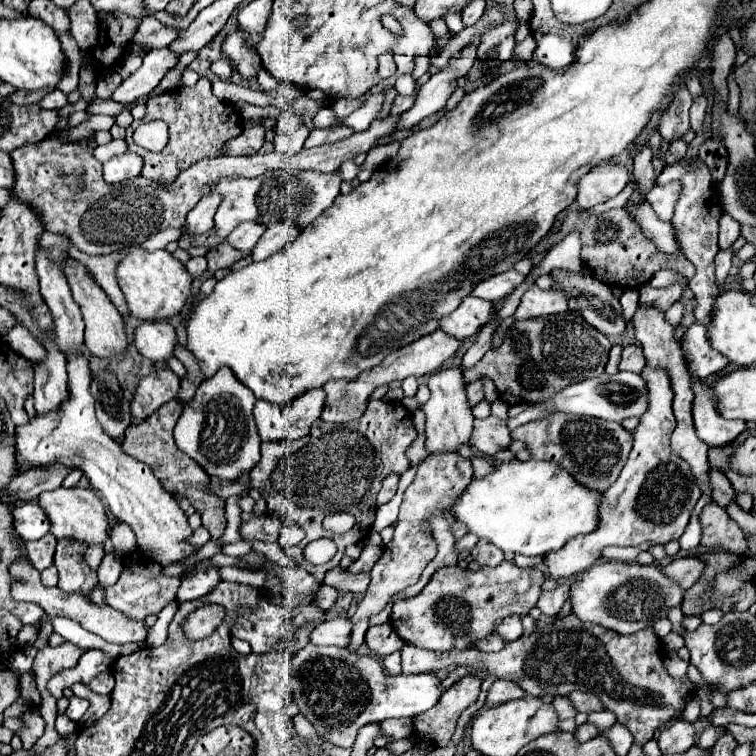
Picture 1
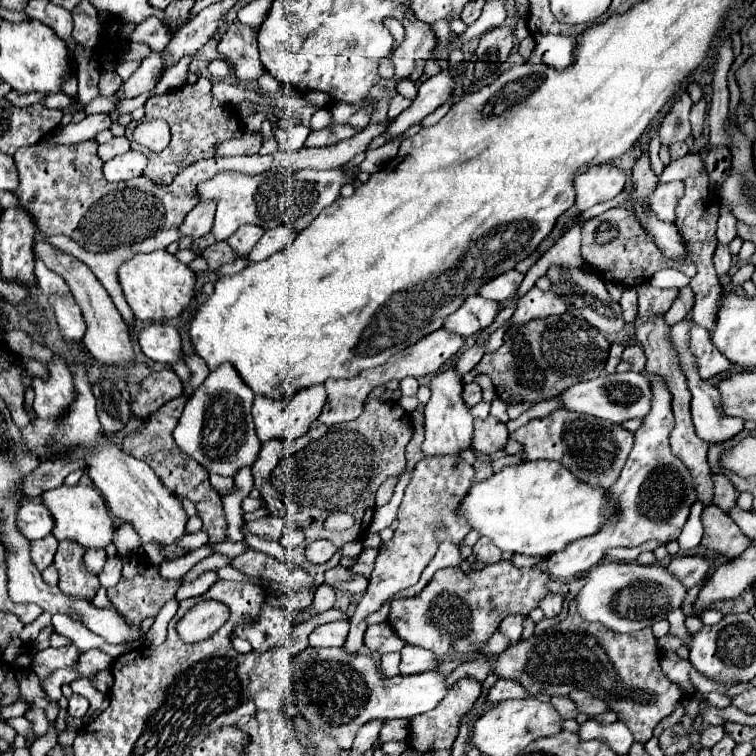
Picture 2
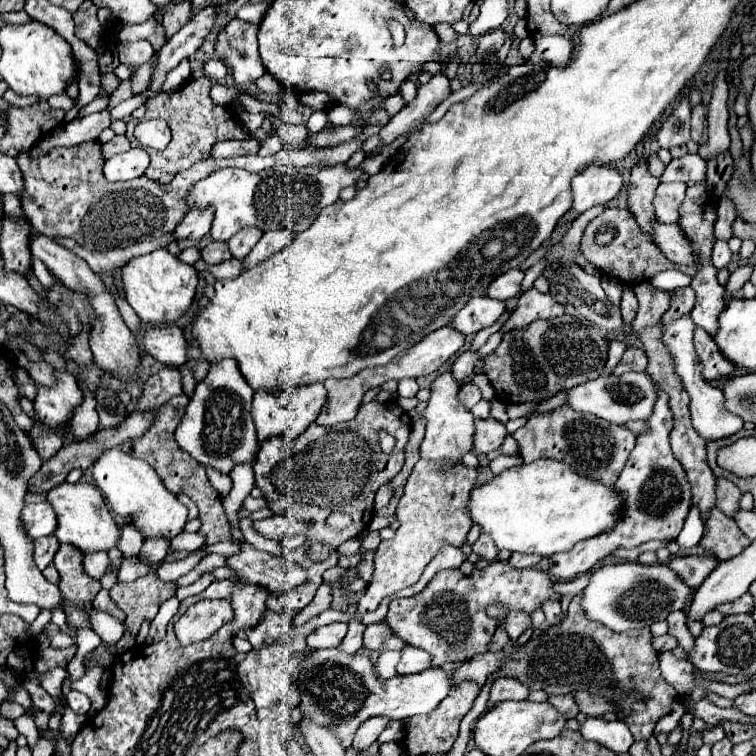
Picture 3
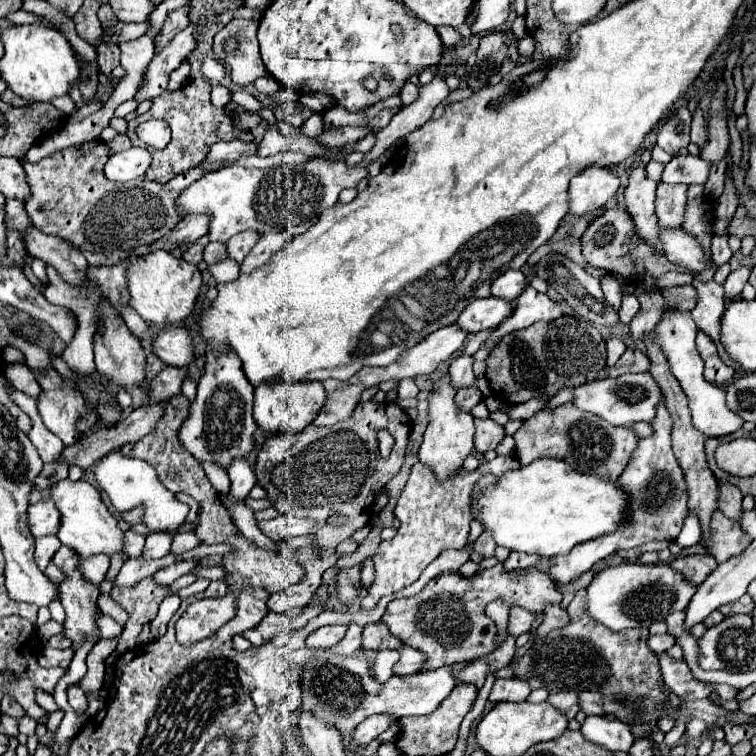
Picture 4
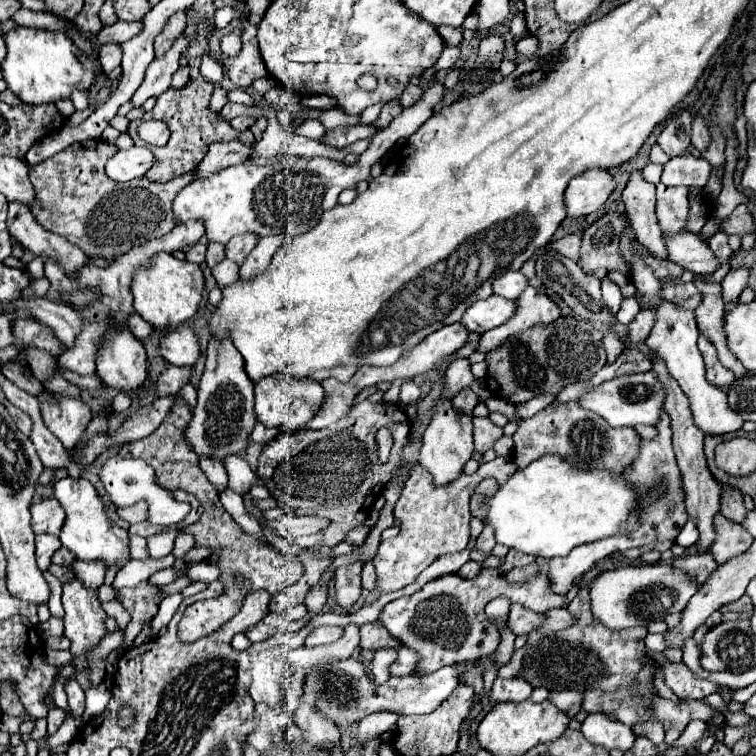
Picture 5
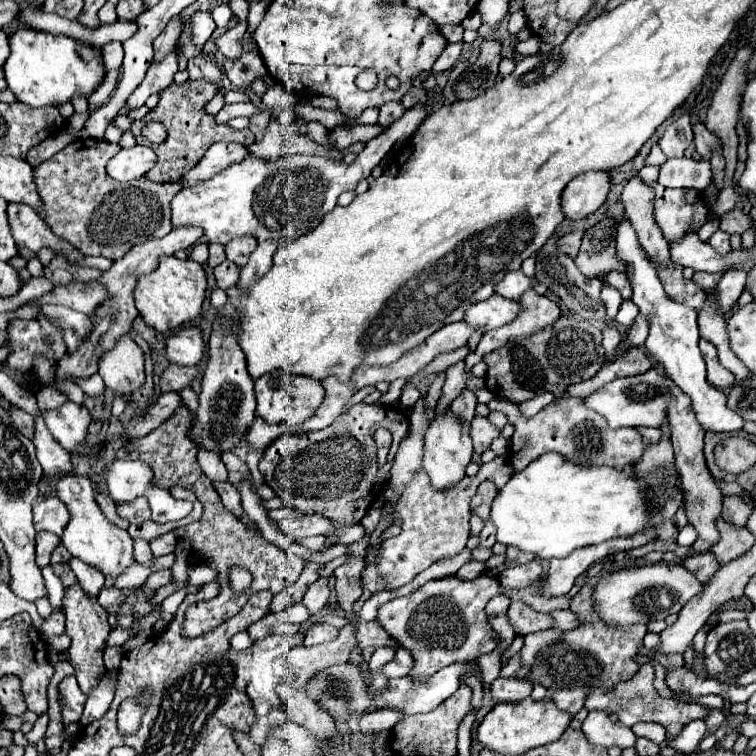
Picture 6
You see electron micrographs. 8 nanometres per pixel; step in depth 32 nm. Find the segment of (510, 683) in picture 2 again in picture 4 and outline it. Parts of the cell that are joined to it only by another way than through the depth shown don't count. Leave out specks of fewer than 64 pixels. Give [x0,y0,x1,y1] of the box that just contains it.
[490,678,530,702]

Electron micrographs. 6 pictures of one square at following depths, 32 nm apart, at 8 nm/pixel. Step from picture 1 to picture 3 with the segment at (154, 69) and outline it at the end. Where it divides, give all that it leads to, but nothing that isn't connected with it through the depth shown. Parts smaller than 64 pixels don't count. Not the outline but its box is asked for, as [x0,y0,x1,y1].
[132,60,154,94]

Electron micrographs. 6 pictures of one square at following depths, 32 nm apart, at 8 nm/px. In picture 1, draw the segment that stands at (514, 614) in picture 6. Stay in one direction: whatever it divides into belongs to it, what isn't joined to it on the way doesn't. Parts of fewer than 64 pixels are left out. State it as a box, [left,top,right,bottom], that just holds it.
[496,616,522,640]

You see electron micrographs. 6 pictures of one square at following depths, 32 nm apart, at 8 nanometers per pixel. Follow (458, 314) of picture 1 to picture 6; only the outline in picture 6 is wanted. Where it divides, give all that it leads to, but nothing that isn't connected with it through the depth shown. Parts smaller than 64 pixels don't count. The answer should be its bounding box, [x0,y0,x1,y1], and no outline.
[464,294,524,332]

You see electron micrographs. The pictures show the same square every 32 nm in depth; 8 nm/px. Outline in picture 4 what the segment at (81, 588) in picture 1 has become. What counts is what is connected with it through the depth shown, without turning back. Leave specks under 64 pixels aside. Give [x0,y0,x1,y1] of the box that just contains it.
[52,546,102,652]

